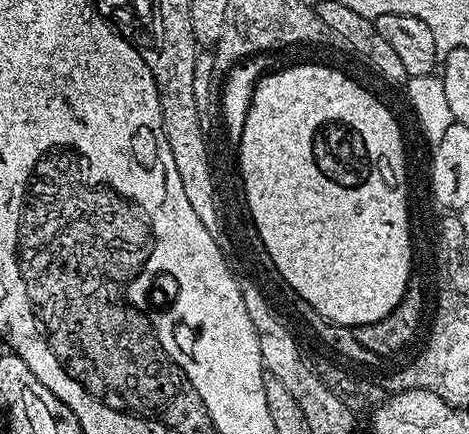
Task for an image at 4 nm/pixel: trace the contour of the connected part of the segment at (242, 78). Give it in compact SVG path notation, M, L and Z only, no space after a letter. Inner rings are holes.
M295 44L294 46L286 46L276 48L274 51L259 52L256 55L248 56L242 63L238 63L225 73L224 86L218 96L220 102L220 121L223 132L226 132L227 140L232 146L239 145L242 136L242 127L246 122L246 115L249 113L250 102L253 100L254 90L261 77L276 72L279 69L291 68L295 64L318 64L326 65L328 68L344 71L352 80L358 82L358 86L362 86L370 94L380 98L385 102L392 101L395 89L393 85L388 84L380 75L373 72L367 65L361 63L360 60L351 56L351 53L343 47L327 44L305 45Z

